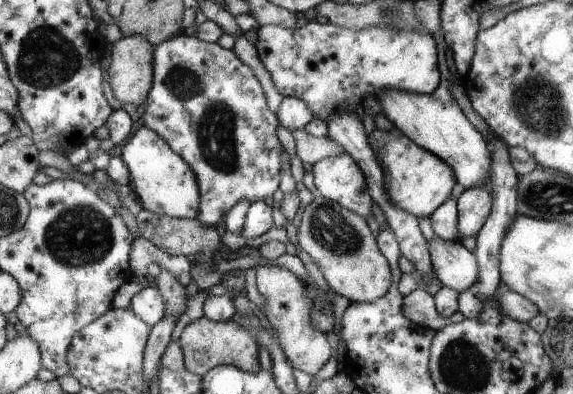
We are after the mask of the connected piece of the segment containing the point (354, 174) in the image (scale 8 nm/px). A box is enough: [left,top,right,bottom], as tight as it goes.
[312,153,374,219]

